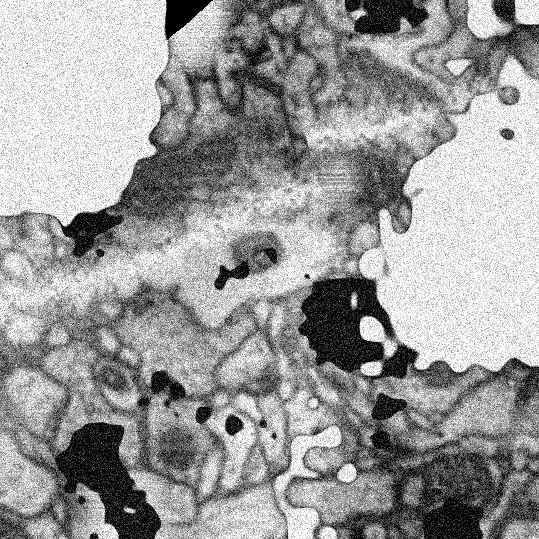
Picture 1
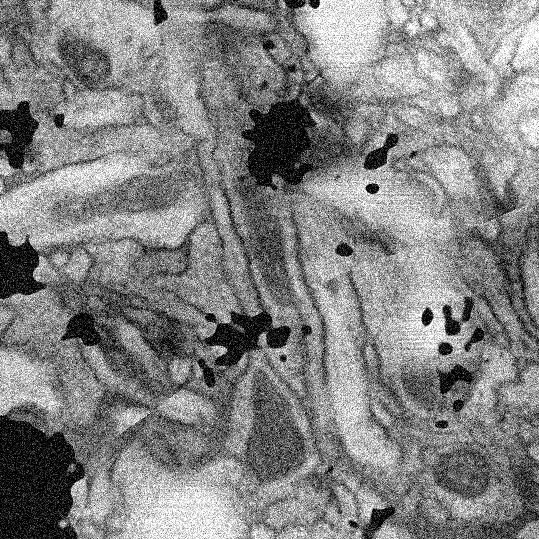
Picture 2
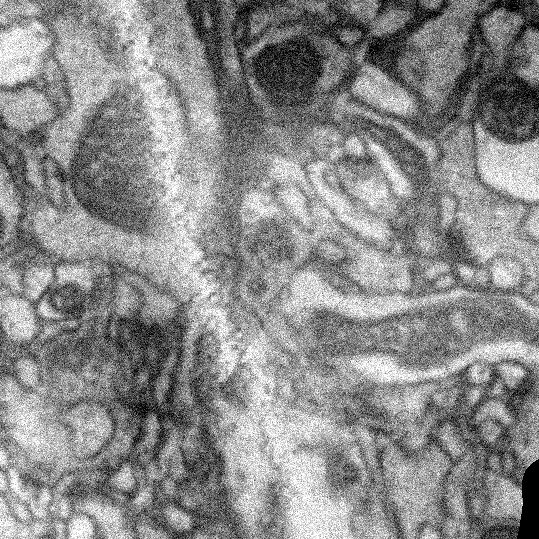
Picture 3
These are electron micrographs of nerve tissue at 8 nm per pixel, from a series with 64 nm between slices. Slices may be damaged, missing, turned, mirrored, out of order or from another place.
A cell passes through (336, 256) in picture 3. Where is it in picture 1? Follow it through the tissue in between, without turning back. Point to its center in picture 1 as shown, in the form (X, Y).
(175, 355)

